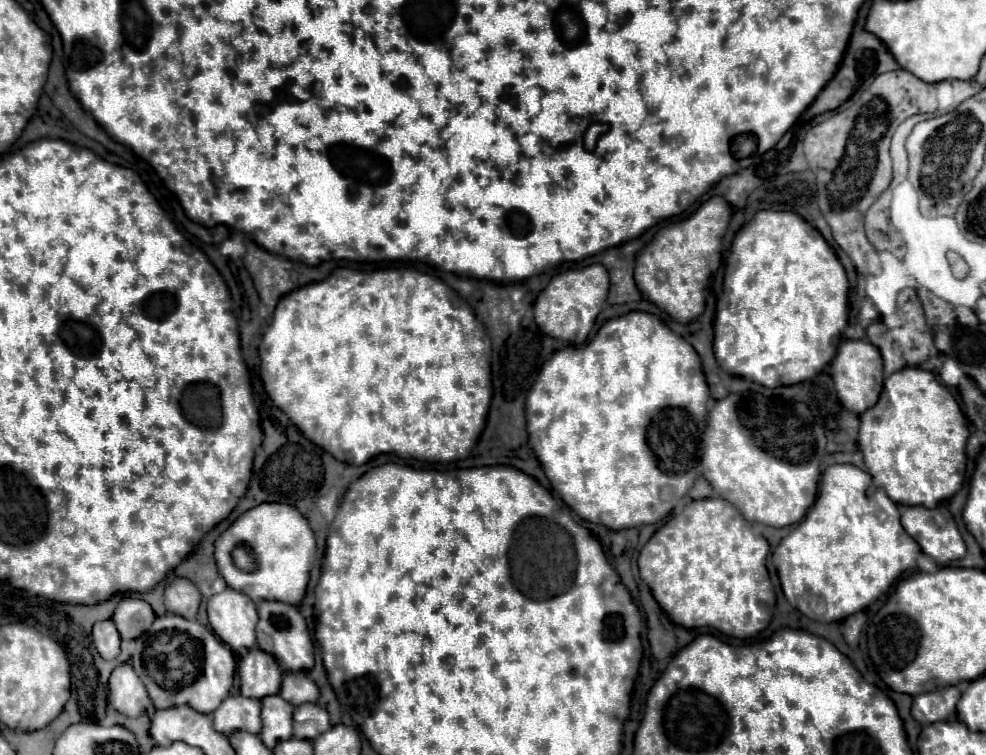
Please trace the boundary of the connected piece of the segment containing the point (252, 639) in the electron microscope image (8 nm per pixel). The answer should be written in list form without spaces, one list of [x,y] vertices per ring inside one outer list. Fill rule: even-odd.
[[[226,588],[208,600],[208,620],[214,634],[234,652],[256,644],[256,604],[238,590]]]

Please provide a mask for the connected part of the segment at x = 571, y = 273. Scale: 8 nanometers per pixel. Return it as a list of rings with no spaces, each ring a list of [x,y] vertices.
[[[602,264],[586,266],[584,270],[568,270],[552,278],[552,282],[538,294],[534,302],[534,322],[550,338],[560,338],[574,345],[583,345],[588,340],[596,316],[608,296],[608,272]]]

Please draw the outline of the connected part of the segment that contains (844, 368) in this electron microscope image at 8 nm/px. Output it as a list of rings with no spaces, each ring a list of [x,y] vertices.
[[[846,340],[840,344],[836,358],[832,360],[830,374],[834,380],[836,394],[842,402],[842,406],[854,414],[862,414],[864,410],[872,408],[878,402],[878,396],[882,392],[882,358],[876,346],[872,346],[868,340]]]

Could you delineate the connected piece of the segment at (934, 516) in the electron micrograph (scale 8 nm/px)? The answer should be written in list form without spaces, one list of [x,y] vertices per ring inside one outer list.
[[[908,506],[902,510],[902,526],[904,530],[922,546],[922,552],[938,560],[938,564],[946,564],[952,560],[960,560],[966,554],[966,544],[956,528],[956,522],[948,508],[924,508],[924,506]]]

